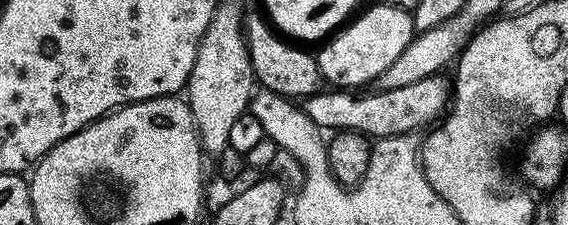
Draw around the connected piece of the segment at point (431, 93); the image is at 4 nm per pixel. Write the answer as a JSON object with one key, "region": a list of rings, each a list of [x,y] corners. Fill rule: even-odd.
{"region":[[[442,75],[430,76],[421,78],[421,82],[413,82],[413,86],[401,86],[398,90],[374,90],[364,96],[354,96],[356,93],[351,90],[320,90],[314,96],[306,97],[301,107],[321,130],[331,128],[360,132],[368,138],[405,136],[415,134],[418,128],[426,129],[434,125],[448,111],[449,84],[443,79]]]}

